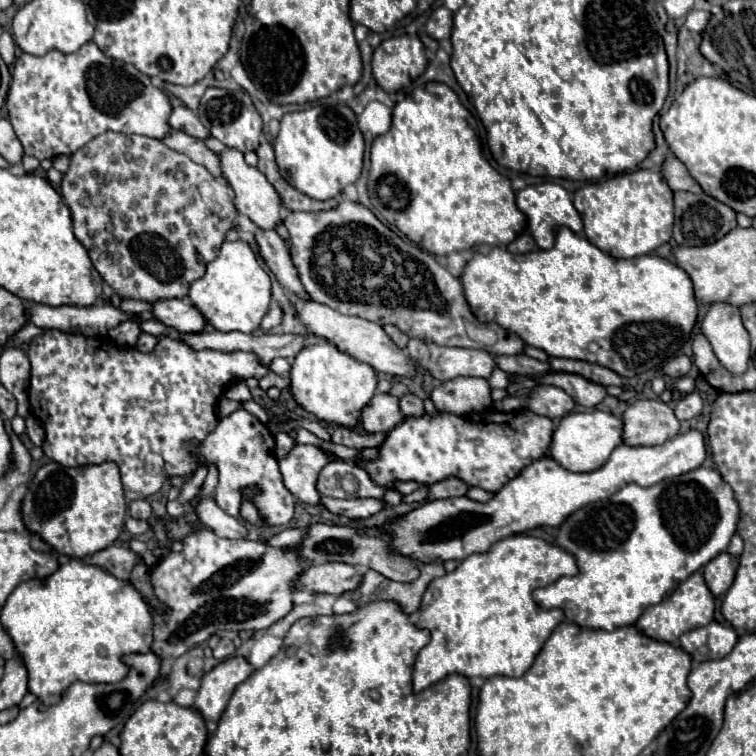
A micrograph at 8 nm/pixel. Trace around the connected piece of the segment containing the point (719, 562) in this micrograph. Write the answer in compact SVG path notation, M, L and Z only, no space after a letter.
M723 552L703 568L705 584L713 596L721 596L727 592L727 588L733 584L737 564L737 558Z

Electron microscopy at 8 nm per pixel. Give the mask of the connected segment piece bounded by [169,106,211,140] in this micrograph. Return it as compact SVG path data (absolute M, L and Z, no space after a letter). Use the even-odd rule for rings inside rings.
M185 106L173 108L173 112L169 116L169 124L171 124L171 128L181 130L193 138L199 138L199 140L205 140L211 136L211 132L201 124L201 120Z

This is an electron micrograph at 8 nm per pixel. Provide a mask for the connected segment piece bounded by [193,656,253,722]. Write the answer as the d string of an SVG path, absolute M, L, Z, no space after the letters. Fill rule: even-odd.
M231 656L223 660L203 676L193 708L203 716L203 720L217 722L225 712L231 692L243 680L247 680L251 672L251 664L241 656Z

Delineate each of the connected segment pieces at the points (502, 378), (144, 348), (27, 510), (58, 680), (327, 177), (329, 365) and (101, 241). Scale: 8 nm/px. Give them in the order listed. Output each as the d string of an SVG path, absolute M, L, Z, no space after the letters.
M497 368L497 370L491 374L489 384L491 384L493 388L507 388L513 380L515 380L515 376L509 376L507 372L503 372L503 370L499 370L499 368Z
M143 332L143 334L139 336L139 340L137 340L137 346L135 346L135 348L137 348L139 352L151 352L151 350L155 348L157 340L159 340L157 336L153 336L153 334L145 334L145 332Z
M47 462L35 472L21 502L25 528L47 542L57 554L69 558L93 556L111 546L123 530L125 512L123 484L113 462L87 468L65 468L57 462Z
M69 560L67 564L61 564L61 568L55 574L51 574L49 578L45 578L45 580L29 580L29 582L19 584L11 592L11 596L7 598L7 602L3 606L1 622L3 622L5 630L9 632L9 636L13 638L13 642L17 646L17 652L23 656L25 666L29 670L29 692L33 692L43 702L43 706L55 704L55 700L59 700L59 696L63 694L63 690L71 682L75 682L75 680L81 680L81 682L87 682L87 684L113 684L113 682L121 682L129 674L129 666L123 662L123 658L127 654L147 654L147 652L151 652L151 642L153 642L153 616L149 612L149 604L135 590L135 586L129 580L115 578L105 568L93 566L93 564L85 564L83 560Z
M347 104L327 108L311 106L285 114L273 148L281 176L293 188L315 200L335 198L345 186L355 184L363 170L365 142L357 126L357 116Z
M321 340L315 346L303 348L295 356L291 366L291 394L293 398L311 414L315 414L323 422L335 422L345 428L361 426L361 410L369 406L375 396L377 374L375 370L341 352L333 342Z
M105 132L105 134L97 136L95 140L91 140L89 144L85 144L83 148L79 148L79 152L75 152L71 156L69 170L63 174L61 194L63 194L65 202L67 202L67 206L71 208L75 238L87 248L89 258L91 258L95 270L101 274L101 278L105 282L109 282L109 286L121 298L143 300L143 302L159 302L159 300L169 300L169 298L185 298L189 294L191 282L197 280L197 278L201 278L205 274L207 264L217 258L219 248L221 248L221 244L225 240L225 234L233 228L233 220L237 218L237 208L233 204L233 192L229 190L229 186L221 184L203 166L195 164L191 158L183 156L181 152L171 150L161 140L151 140L149 136L137 136L137 134L127 136L127 134L121 134L121 132Z

